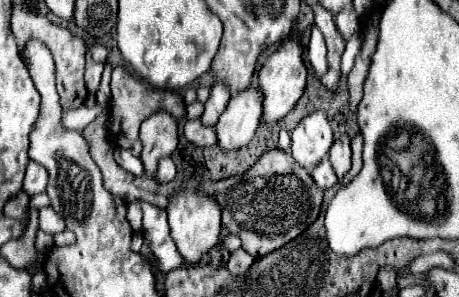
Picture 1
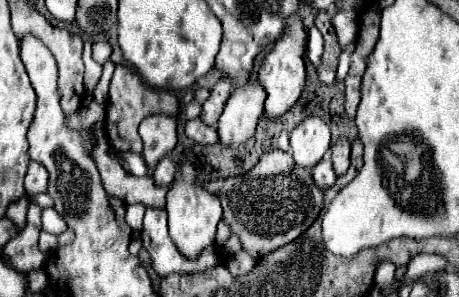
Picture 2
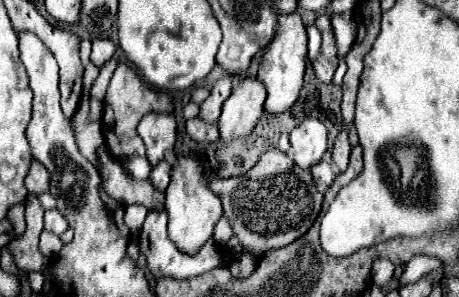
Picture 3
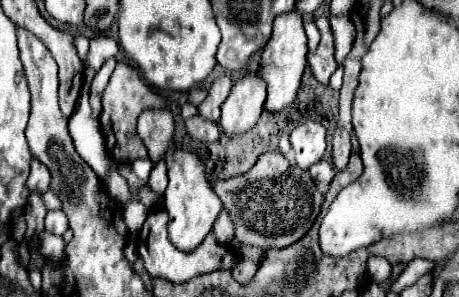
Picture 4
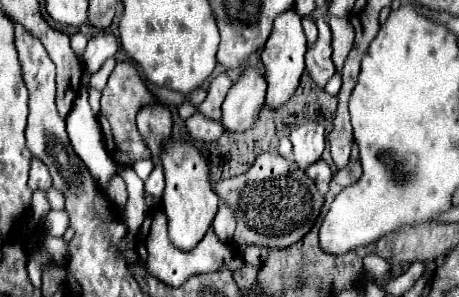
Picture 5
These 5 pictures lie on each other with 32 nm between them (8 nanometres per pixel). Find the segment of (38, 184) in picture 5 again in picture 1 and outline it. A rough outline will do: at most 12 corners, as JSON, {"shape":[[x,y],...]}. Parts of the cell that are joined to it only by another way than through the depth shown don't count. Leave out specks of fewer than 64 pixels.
{"shape":[[30,162],[24,178],[26,194],[44,192],[48,172]]}

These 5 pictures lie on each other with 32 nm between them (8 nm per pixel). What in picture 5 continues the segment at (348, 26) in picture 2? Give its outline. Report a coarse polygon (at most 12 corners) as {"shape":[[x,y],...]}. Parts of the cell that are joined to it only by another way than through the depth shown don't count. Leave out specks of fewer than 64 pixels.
{"shape":[[330,16],[332,62],[336,72],[352,48],[348,18]]}

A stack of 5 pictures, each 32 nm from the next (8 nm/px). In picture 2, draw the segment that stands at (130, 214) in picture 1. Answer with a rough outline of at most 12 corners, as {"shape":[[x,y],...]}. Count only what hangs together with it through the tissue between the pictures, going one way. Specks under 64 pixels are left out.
{"shape":[[126,206],[125,221],[134,232],[142,230],[145,208]]}

